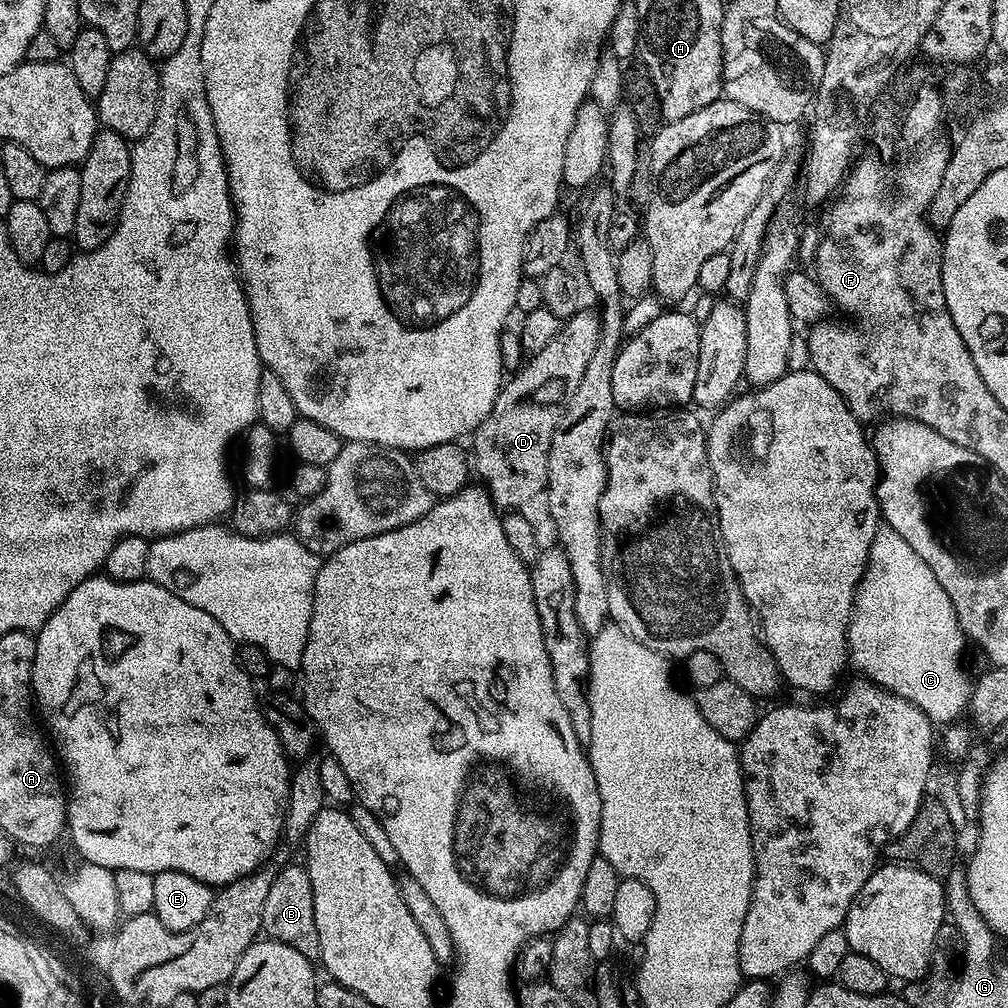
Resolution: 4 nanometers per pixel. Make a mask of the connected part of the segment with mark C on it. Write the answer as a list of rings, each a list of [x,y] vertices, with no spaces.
[[[881,523],[876,528],[875,541],[871,544],[871,554],[868,566],[864,570],[864,577],[860,580],[859,587],[856,588],[856,602],[852,609],[852,622],[848,626],[848,655],[851,667],[856,667],[860,671],[857,673],[877,684],[879,688],[883,688],[884,691],[906,698],[906,702],[918,706],[918,710],[922,710],[933,725],[948,726],[959,721],[956,719],[960,715],[965,715],[968,699],[972,697],[970,676],[968,680],[967,674],[964,673],[964,644],[966,645],[966,637],[964,631],[960,628],[954,606],[950,602],[946,590],[942,590],[942,582],[938,582],[938,578],[934,578],[934,570],[930,570],[930,566],[926,566],[926,562],[922,562],[922,558],[918,558],[918,554],[914,554],[913,547],[910,546],[910,542],[906,542],[906,538],[902,538],[902,534],[898,534],[889,524]]]

